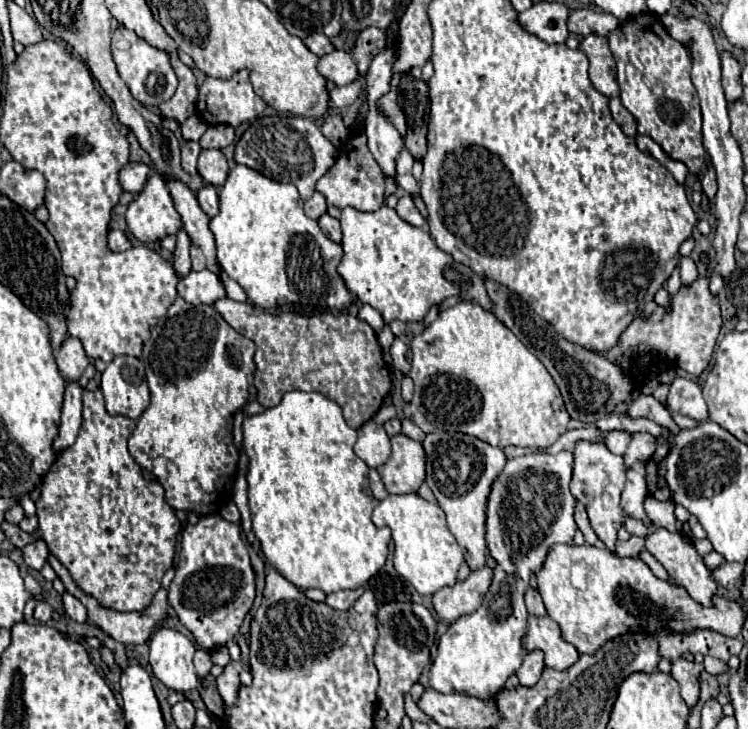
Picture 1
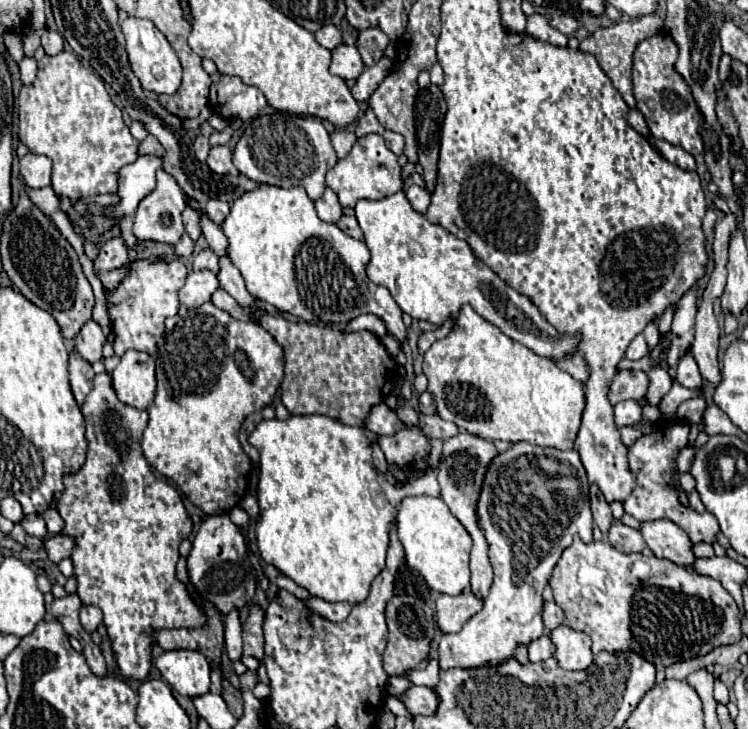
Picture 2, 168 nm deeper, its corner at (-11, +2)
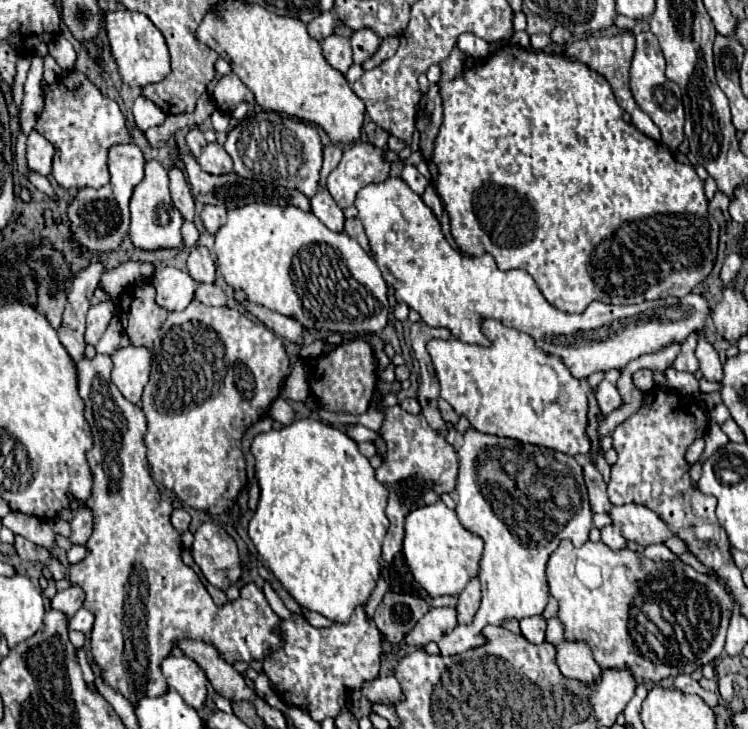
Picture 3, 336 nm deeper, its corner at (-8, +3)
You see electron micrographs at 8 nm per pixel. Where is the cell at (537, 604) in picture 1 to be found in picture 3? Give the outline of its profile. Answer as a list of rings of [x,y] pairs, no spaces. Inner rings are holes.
[[[550,618],[548,622],[548,630],[546,630],[546,642],[558,646],[560,642],[564,642],[564,626],[560,624],[558,618]]]

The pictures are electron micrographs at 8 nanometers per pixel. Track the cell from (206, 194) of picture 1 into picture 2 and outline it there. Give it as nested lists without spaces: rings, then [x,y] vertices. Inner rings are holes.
[[[209,199],[205,205],[205,213],[209,215],[209,219],[213,219],[215,223],[223,223],[223,219],[229,213],[229,203],[221,201],[221,199]]]

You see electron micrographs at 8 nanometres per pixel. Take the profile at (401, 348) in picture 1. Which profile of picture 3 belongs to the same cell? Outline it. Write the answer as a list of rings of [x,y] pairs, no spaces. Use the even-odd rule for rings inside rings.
[[[264,202],[234,208],[228,212],[228,222],[216,234],[214,250],[218,258],[218,270],[228,286],[234,290],[244,290],[248,302],[290,316],[304,328],[340,334],[380,334],[388,324],[386,282],[376,262],[356,240],[344,232],[338,234],[328,230],[312,212],[302,212],[296,206],[270,206]]]

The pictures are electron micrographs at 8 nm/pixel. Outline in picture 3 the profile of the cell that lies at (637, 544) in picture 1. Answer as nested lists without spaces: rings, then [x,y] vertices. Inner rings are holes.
[[[608,524],[608,526],[604,526],[600,532],[602,532],[602,542],[604,542],[606,546],[610,546],[612,550],[626,548],[626,540],[624,540],[624,536],[620,534],[620,530],[618,530],[616,526]]]

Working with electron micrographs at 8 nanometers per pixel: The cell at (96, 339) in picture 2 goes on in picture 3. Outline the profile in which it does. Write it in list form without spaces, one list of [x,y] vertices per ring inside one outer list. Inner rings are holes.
[[[102,302],[102,304],[90,306],[88,316],[86,316],[86,344],[98,344],[106,326],[110,324],[112,314],[114,314],[112,302]]]

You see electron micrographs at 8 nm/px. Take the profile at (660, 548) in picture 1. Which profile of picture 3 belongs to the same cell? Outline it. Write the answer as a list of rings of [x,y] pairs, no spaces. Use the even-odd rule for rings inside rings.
[[[640,504],[612,506],[608,516],[612,518],[612,524],[620,528],[626,540],[634,540],[642,546],[662,544],[666,538],[672,536],[672,532],[668,532],[668,526],[660,520],[660,516],[656,516],[656,512]]]

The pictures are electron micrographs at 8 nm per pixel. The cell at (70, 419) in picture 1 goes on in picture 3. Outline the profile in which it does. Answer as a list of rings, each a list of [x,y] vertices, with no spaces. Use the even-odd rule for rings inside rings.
[[[94,262],[86,270],[82,270],[76,276],[76,280],[72,282],[72,290],[68,294],[68,300],[66,300],[62,326],[58,330],[58,336],[74,362],[78,362],[84,356],[84,346],[86,346],[84,320],[86,320],[86,312],[90,308],[90,298],[92,298],[94,290],[98,288],[100,274],[102,274],[100,262]]]

